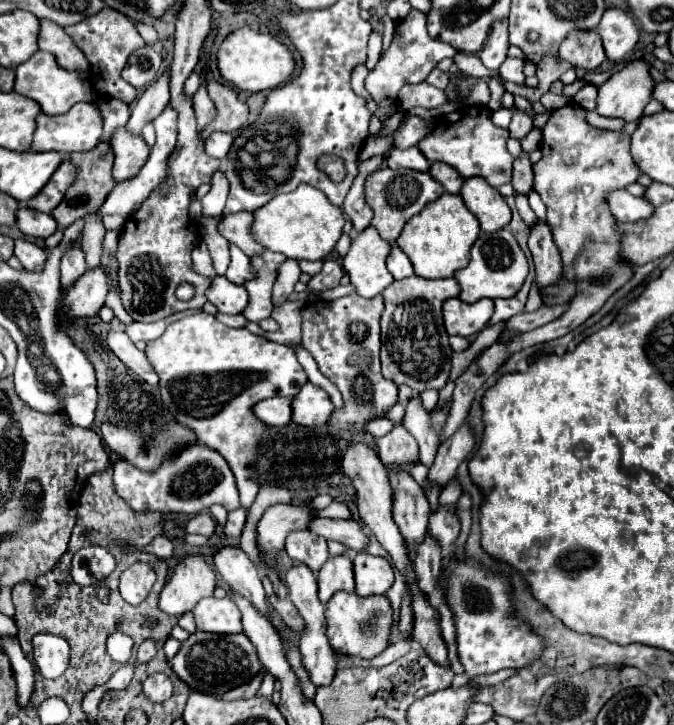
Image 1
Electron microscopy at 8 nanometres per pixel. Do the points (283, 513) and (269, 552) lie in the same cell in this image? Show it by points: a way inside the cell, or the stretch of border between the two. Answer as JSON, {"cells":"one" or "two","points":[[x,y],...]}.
{"cells":"one","points":[[270,532]]}

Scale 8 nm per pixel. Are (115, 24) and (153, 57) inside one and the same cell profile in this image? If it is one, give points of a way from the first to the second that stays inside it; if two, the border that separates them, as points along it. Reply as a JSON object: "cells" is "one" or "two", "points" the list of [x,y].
{"cells":"two","points":[[140,92],[122,78],[122,72],[128,63],[130,54],[147,45]]}

